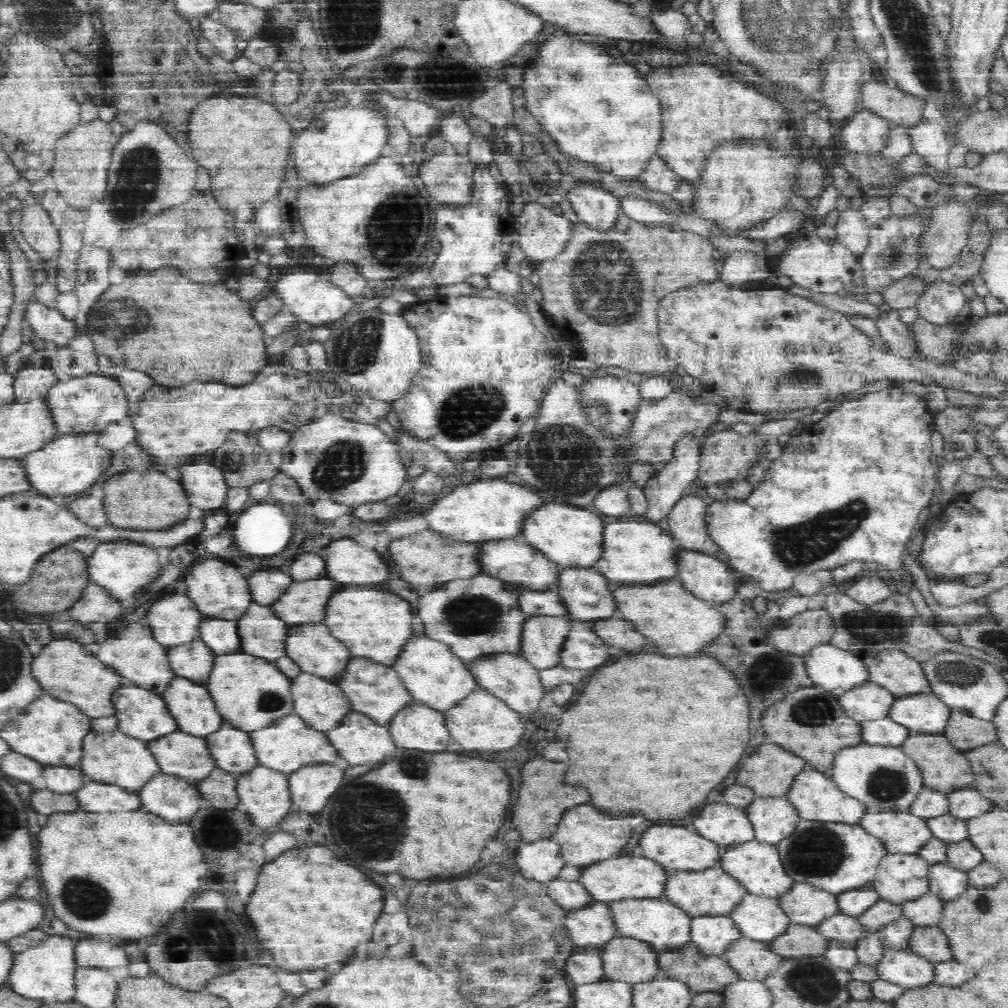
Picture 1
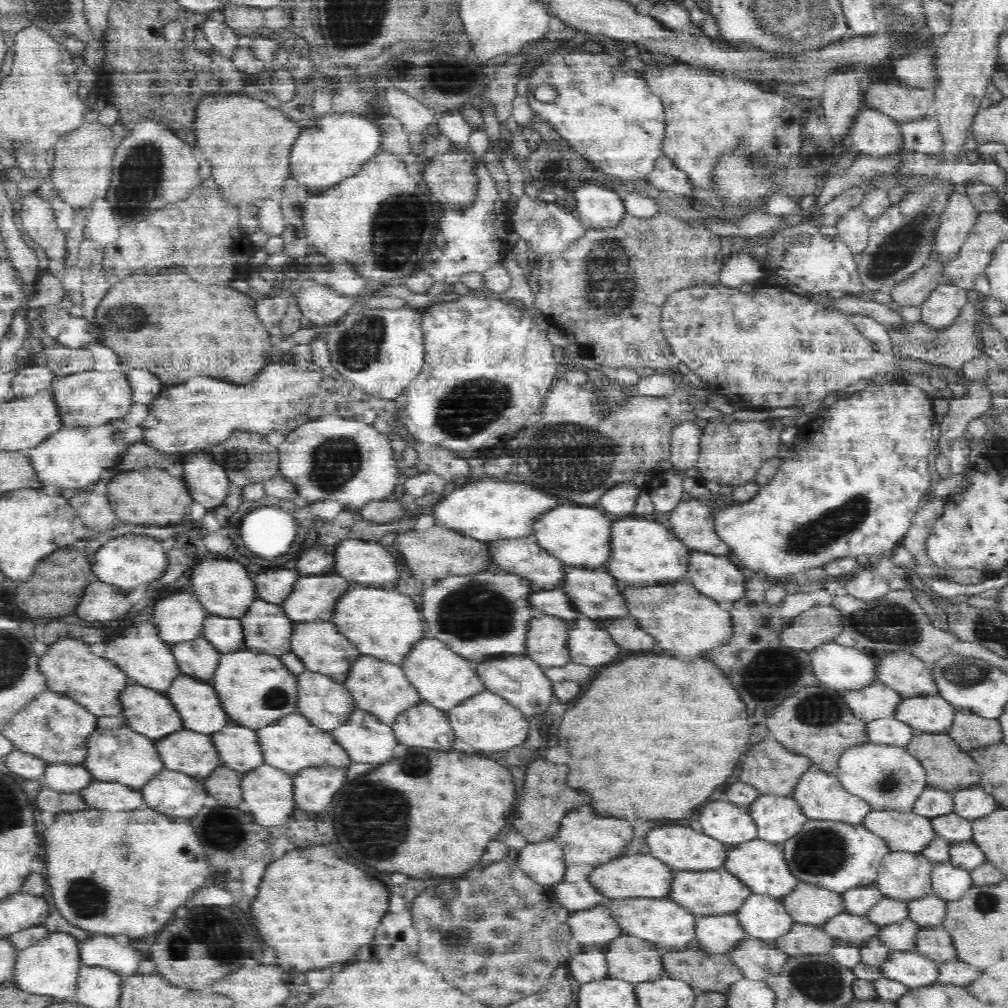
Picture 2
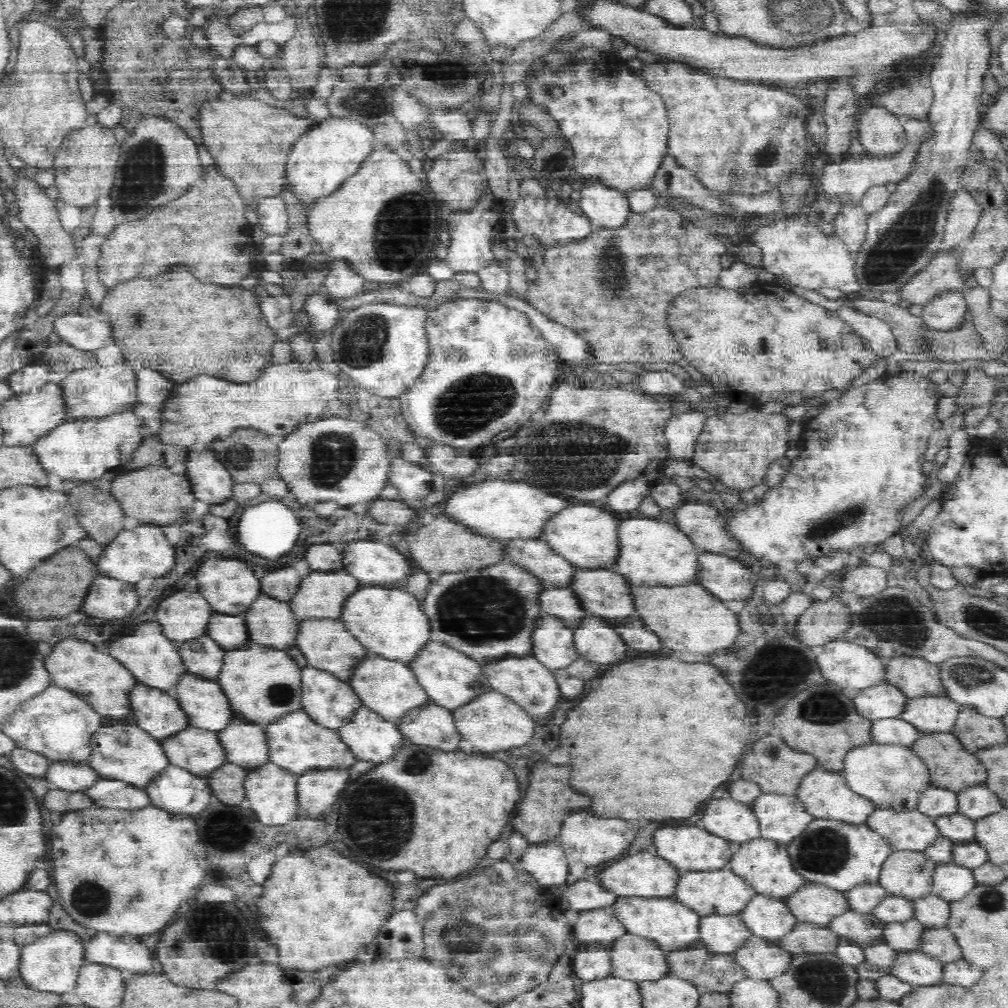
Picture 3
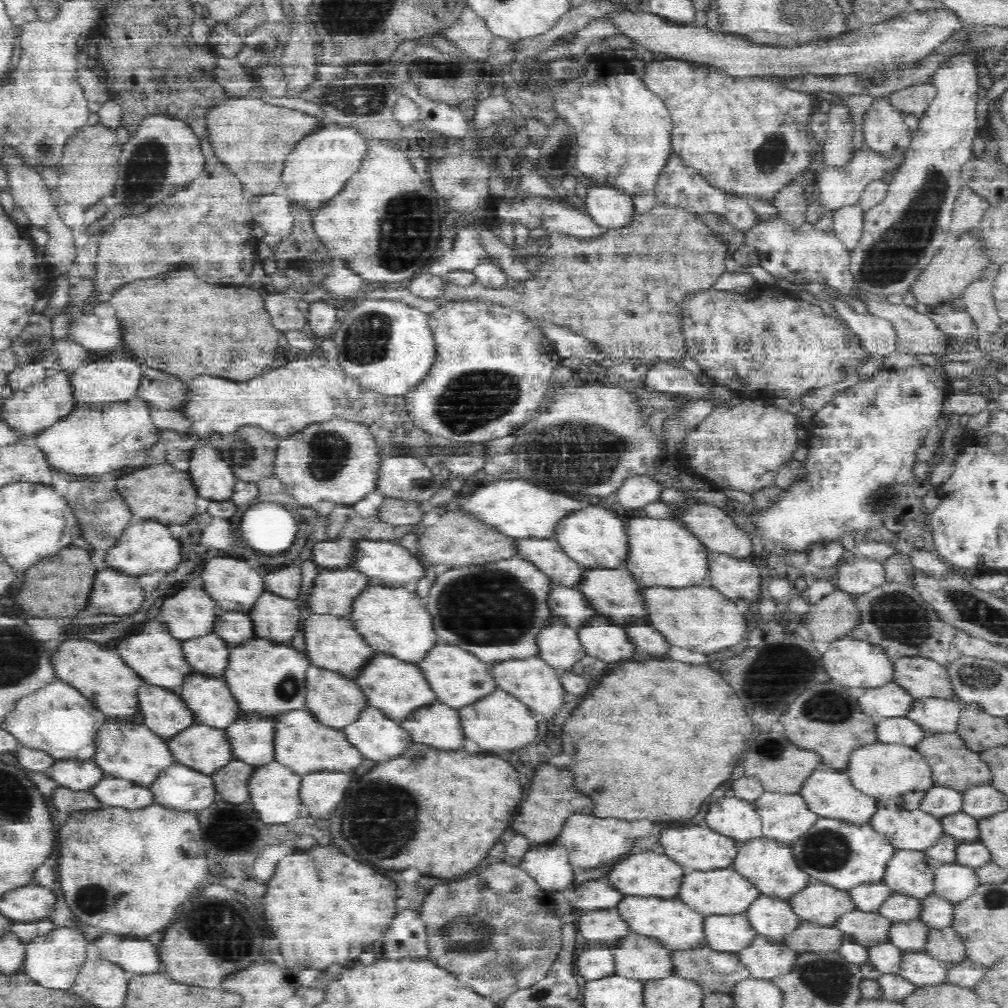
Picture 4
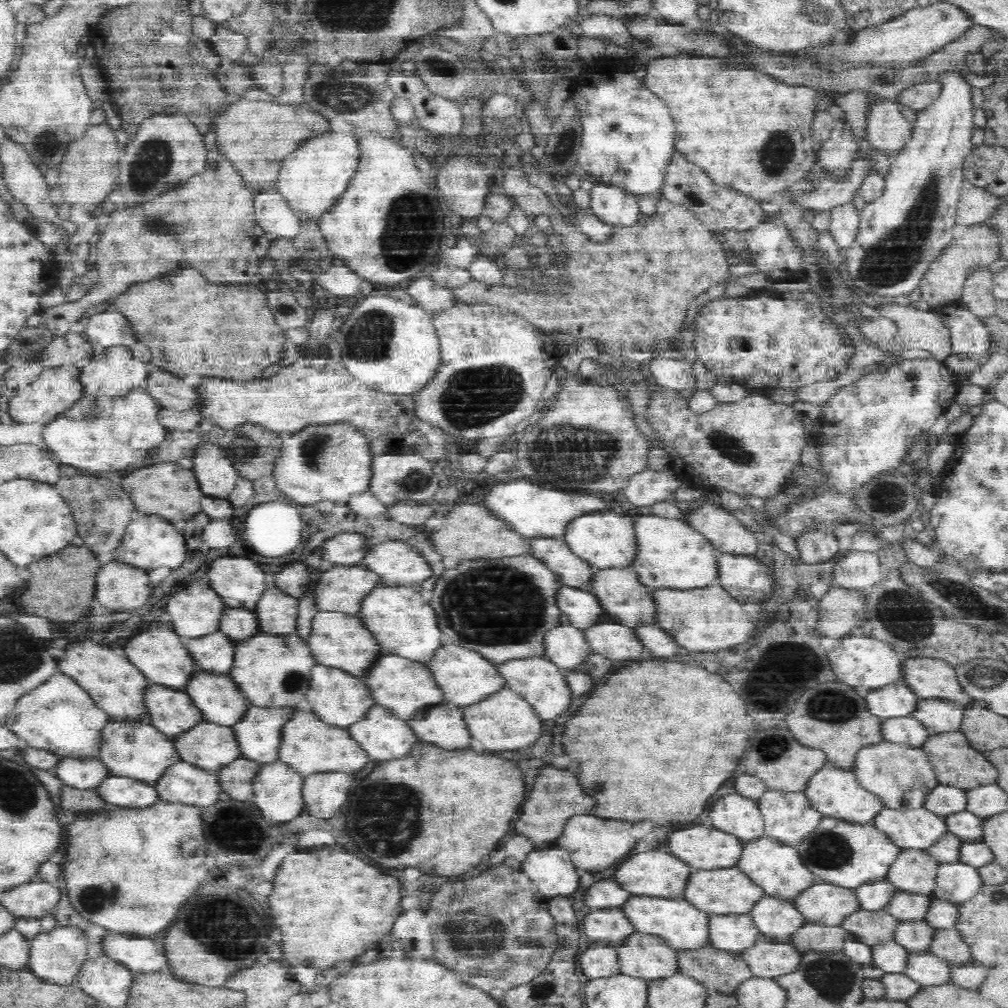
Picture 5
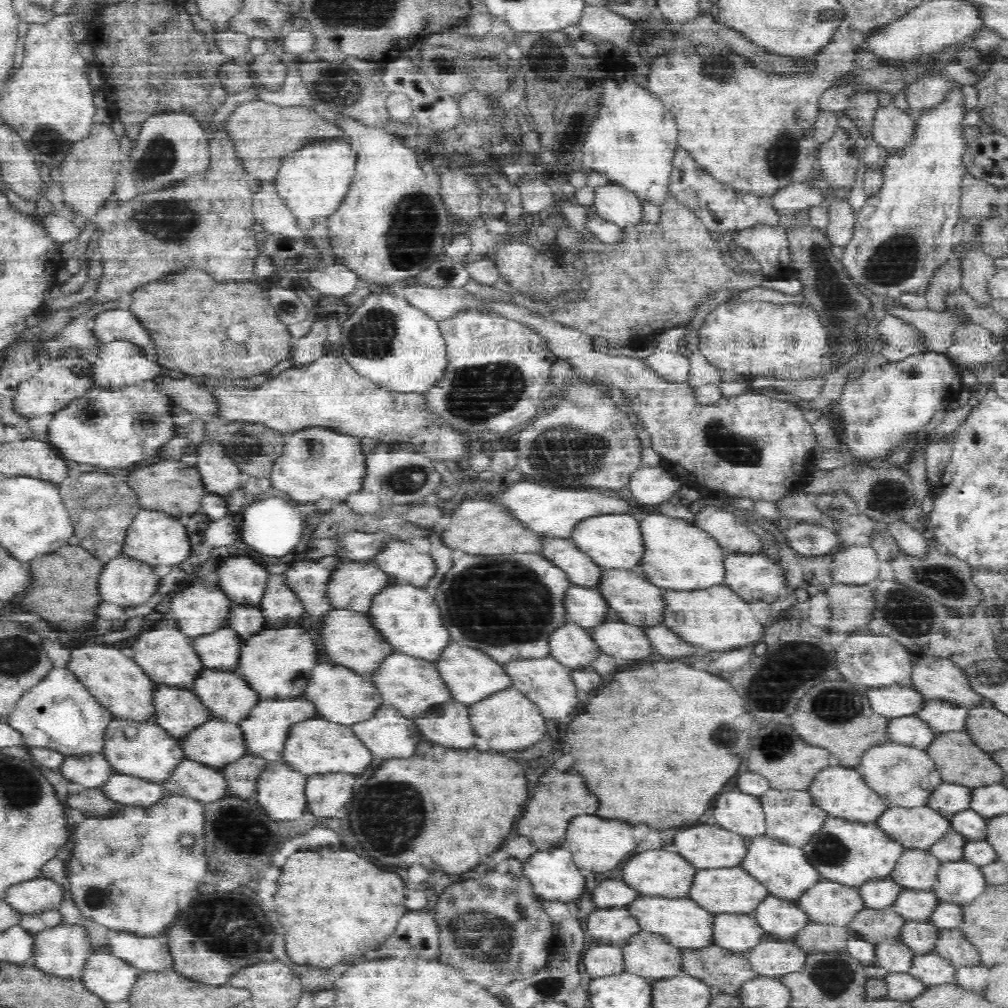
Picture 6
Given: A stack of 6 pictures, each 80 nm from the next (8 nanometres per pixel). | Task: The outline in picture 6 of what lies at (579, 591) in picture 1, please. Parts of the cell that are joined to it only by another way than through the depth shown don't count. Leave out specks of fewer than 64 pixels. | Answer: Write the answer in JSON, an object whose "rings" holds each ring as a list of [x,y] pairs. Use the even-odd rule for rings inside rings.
{"rings":[[[605,569],[598,587],[614,612],[618,613],[618,618],[626,624],[644,628],[664,624],[669,591],[650,581],[645,572],[637,569]]]}

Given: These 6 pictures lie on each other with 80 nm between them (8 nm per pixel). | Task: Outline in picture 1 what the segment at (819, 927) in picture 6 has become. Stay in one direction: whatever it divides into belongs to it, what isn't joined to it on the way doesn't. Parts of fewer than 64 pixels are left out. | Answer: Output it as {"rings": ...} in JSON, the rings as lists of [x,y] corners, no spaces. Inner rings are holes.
{"rings":[[[792,923],[784,934],[766,941],[770,949],[782,956],[822,955],[834,940],[824,936],[816,926]]]}

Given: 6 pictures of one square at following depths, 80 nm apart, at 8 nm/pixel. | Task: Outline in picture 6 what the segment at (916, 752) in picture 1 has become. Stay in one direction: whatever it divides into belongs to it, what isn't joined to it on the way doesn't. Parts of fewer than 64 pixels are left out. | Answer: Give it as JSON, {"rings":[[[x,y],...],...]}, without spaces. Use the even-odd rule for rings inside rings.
{"rings":[[[967,731],[939,733],[936,740],[926,750],[941,770],[943,782],[958,783],[972,789],[1000,783],[1005,778],[1005,770],[994,761],[991,753],[980,748]]]}

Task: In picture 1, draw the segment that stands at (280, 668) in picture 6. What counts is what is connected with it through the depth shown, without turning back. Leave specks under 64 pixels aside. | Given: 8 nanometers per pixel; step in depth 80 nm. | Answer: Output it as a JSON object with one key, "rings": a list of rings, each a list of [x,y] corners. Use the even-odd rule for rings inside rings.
{"rings":[[[240,650],[218,655],[205,684],[226,723],[251,733],[295,712],[292,683],[293,680],[278,669],[276,660]]]}

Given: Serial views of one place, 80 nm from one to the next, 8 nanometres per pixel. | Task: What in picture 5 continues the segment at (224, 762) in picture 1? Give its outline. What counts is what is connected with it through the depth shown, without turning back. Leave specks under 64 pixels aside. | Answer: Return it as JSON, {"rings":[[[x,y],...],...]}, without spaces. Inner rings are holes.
{"rings":[[[252,705],[233,726],[243,757],[264,764],[278,761],[283,730],[298,711],[298,705]]]}

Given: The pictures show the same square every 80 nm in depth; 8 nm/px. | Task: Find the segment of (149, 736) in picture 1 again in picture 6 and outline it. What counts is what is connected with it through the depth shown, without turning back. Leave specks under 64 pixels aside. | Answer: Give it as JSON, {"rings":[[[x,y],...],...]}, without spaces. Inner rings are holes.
{"rings":[[[160,685],[154,696],[156,721],[172,736],[183,738],[214,718],[212,708],[191,689]]]}

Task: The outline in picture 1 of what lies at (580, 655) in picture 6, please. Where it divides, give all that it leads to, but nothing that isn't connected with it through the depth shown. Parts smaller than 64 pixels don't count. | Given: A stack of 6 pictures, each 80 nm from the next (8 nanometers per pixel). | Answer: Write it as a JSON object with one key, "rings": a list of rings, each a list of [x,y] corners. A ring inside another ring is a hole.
{"rings":[[[538,615],[525,622],[521,652],[536,668],[552,668],[561,664],[570,619]]]}

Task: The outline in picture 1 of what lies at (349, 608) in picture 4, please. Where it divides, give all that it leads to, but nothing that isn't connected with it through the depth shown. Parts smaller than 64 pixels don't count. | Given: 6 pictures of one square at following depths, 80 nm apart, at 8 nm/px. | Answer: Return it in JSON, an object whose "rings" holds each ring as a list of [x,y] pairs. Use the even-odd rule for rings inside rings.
{"rings":[[[328,576],[298,580],[272,607],[290,625],[320,623],[325,620],[330,599],[343,588],[342,582]]]}

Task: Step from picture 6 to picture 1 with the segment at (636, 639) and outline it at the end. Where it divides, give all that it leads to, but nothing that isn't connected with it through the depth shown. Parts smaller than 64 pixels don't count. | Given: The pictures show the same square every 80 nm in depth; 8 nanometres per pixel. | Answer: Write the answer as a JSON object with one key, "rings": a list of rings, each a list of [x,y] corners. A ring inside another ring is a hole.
{"rings":[[[570,620],[561,656],[562,666],[586,670],[610,660],[610,645],[593,629],[592,622]]]}

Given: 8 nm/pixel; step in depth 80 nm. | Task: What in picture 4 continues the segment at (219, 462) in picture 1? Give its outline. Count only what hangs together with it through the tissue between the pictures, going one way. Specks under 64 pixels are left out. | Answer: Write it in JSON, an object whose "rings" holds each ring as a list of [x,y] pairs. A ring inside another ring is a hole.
{"rings":[[[244,425],[234,432],[226,433],[212,430],[203,441],[219,449],[221,457],[230,464],[239,480],[256,483],[258,480],[274,476],[274,457],[280,441],[276,434],[258,425]]]}

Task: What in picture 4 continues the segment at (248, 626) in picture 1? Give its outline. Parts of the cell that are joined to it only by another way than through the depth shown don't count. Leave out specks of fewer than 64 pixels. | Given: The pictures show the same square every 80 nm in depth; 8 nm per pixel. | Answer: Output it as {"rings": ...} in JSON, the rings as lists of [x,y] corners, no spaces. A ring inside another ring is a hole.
{"rings":[[[264,591],[250,610],[255,626],[255,637],[269,637],[270,640],[291,640],[299,629],[301,615],[296,599],[280,596],[276,592]]]}

